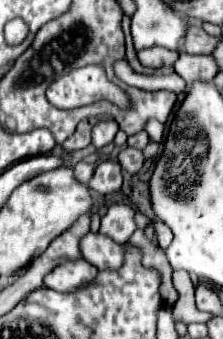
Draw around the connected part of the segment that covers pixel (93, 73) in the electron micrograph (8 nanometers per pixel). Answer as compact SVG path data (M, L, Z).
M86 66L54 80L46 92L48 100L58 108L78 108L106 98L122 108L128 108L128 96L112 84L102 66Z

